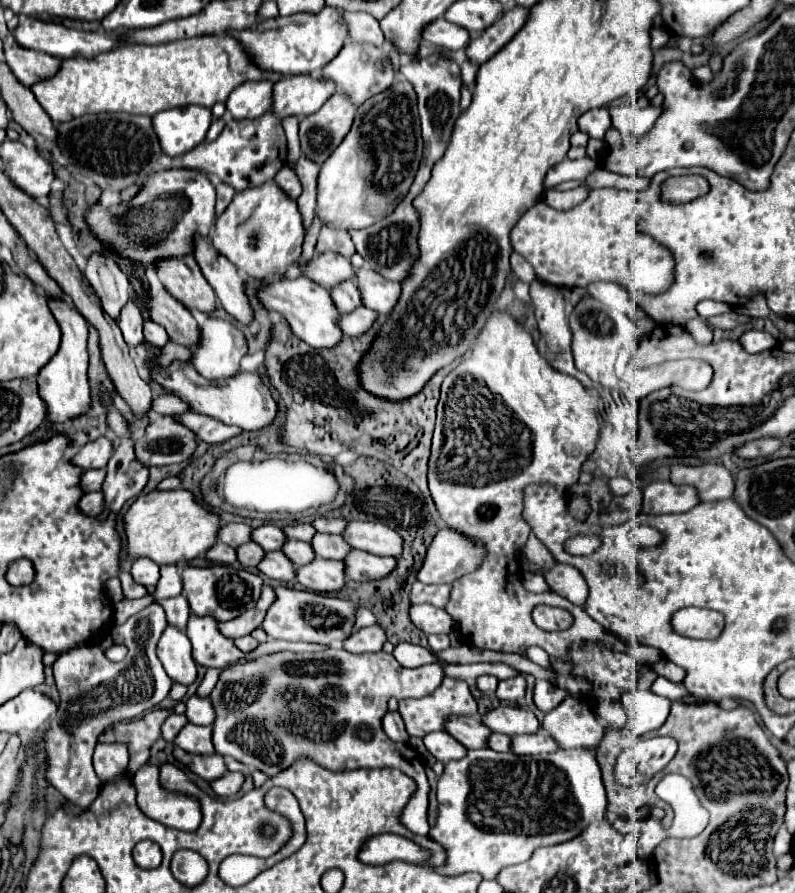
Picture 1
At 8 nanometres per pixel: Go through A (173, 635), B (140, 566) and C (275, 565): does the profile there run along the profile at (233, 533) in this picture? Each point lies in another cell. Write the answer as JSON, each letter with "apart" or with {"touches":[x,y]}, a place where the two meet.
{"A":"apart","B":"apart","C":"apart"}

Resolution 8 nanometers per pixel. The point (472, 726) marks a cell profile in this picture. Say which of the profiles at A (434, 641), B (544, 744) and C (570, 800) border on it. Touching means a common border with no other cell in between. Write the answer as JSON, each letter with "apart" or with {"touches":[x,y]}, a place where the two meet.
{"A":"apart","B":"apart","C":{"touches":[477,748]}}

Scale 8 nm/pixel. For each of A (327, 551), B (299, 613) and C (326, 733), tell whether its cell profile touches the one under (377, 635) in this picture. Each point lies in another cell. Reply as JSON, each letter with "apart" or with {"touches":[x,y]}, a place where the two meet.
{"A":"apart","B":{"touches":[347,637]},"C":{"touches":[359,653]}}

